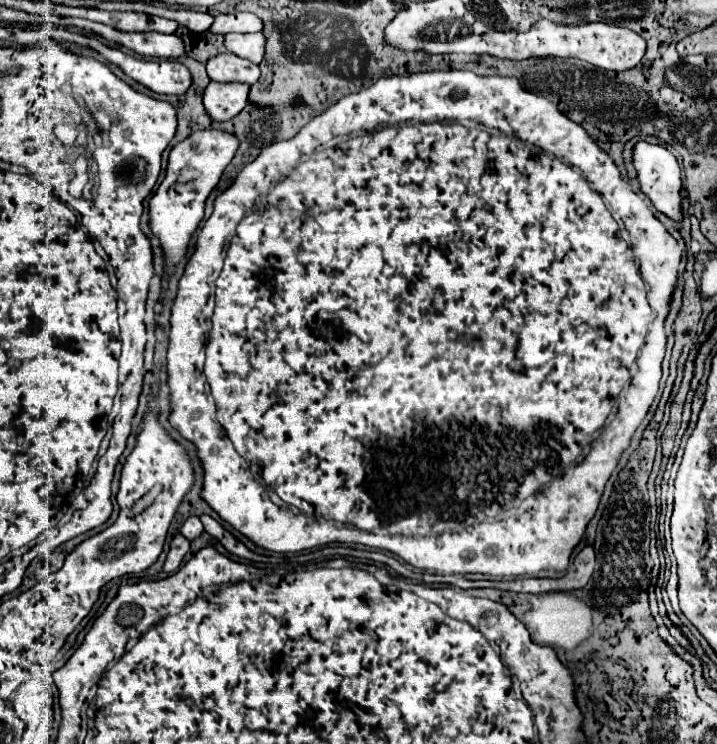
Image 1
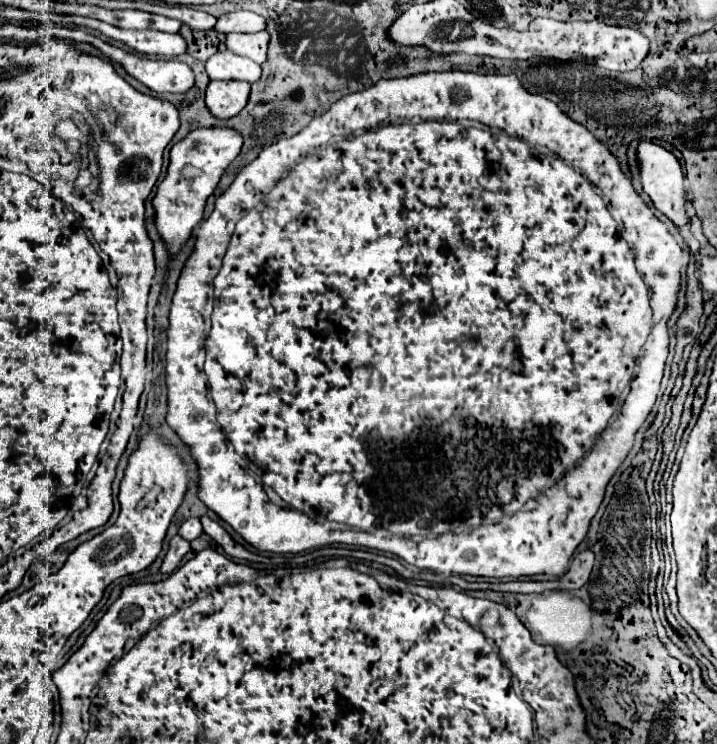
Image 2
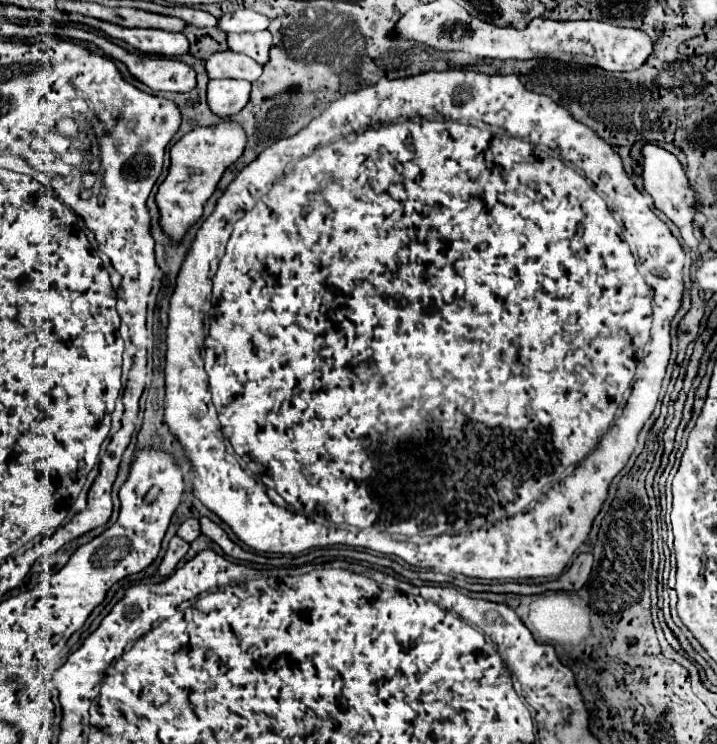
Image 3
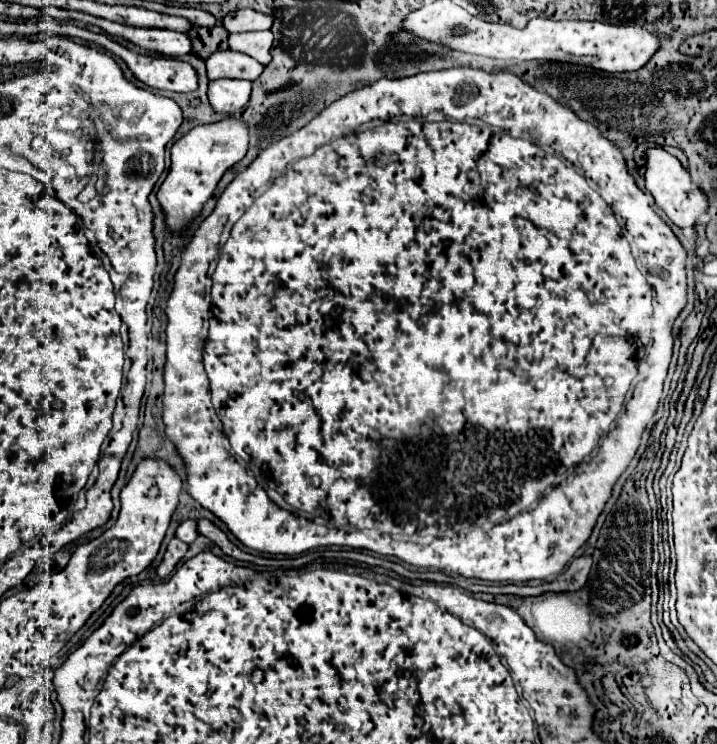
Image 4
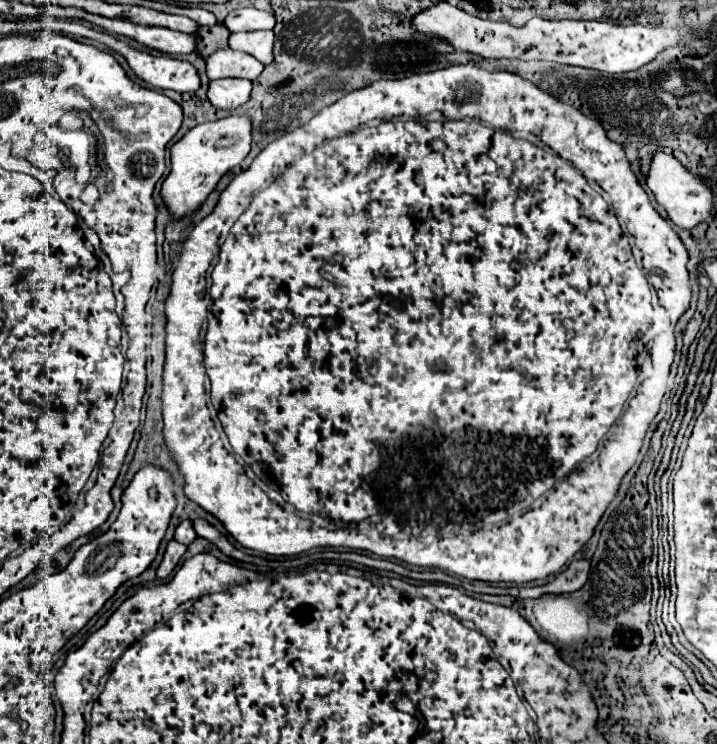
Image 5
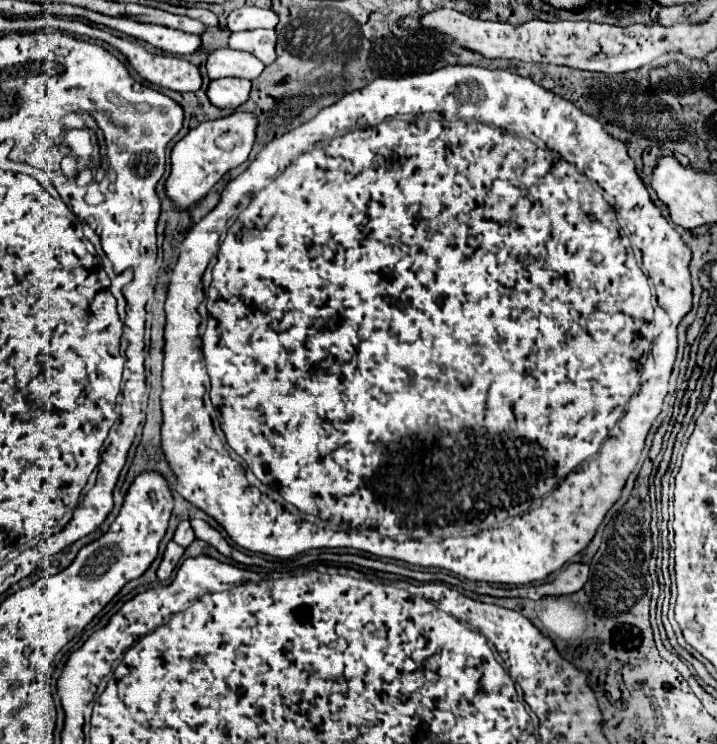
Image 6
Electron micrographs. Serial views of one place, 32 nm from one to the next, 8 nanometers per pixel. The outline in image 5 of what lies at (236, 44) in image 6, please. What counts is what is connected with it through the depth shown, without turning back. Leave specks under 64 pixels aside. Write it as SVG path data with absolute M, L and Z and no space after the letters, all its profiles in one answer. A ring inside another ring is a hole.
M254 30L254 32L236 32L230 34L230 48L252 54L262 64L274 60L274 32L272 30Z

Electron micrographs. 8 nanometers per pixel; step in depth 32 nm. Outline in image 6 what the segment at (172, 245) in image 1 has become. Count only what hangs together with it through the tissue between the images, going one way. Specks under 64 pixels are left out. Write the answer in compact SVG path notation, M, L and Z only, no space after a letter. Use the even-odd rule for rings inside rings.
M234 112L224 118L202 122L190 130L172 150L172 172L166 180L166 194L176 206L192 206L200 202L208 190L232 168L246 162L254 140L258 120L252 112Z

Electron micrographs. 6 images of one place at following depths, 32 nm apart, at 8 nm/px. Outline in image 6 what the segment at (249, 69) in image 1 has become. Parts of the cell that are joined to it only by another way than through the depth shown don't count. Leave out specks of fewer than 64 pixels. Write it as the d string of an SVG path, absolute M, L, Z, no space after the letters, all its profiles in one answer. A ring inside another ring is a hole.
M218 48L208 56L206 68L208 68L208 76L212 80L226 78L226 76L254 80L262 74L262 70L266 66L260 60L256 60L256 56L252 56L250 52L240 52L240 50L232 50L232 48Z

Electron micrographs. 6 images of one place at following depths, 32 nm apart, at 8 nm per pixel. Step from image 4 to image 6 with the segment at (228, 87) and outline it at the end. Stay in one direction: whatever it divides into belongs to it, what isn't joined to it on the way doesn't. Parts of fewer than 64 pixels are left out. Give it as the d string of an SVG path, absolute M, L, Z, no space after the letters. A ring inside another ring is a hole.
M218 78L210 82L206 94L214 106L222 110L236 110L248 100L250 82L244 78Z

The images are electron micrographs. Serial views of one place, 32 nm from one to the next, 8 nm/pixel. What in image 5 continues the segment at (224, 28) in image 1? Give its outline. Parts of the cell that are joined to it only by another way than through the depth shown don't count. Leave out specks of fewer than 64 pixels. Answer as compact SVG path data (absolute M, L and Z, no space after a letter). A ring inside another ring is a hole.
M240 8L240 10L232 10L226 20L224 26L230 32L244 32L244 30L272 30L276 24L276 18L272 12L266 10L258 10L258 8Z

